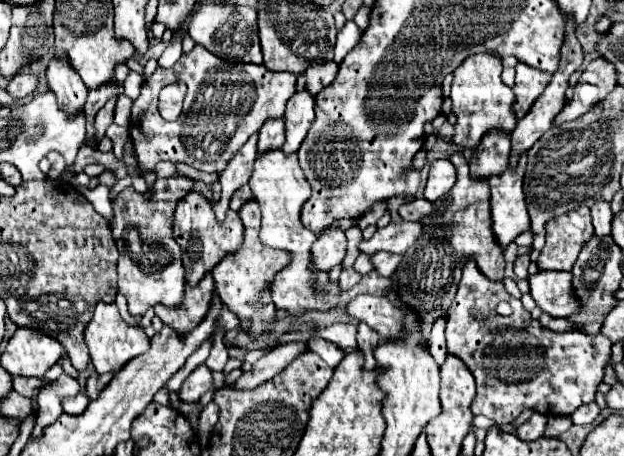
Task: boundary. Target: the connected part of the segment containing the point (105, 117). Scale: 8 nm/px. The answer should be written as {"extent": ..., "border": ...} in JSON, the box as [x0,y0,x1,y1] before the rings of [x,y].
{"extent":[94,96,118,140],"border":[[[118,96],[110,98],[110,100],[108,100],[108,104],[106,104],[98,114],[96,114],[96,122],[94,122],[94,126],[96,126],[96,140],[102,140],[102,136],[104,136],[106,128],[114,122],[114,108],[116,108],[116,100],[118,100]]]}

